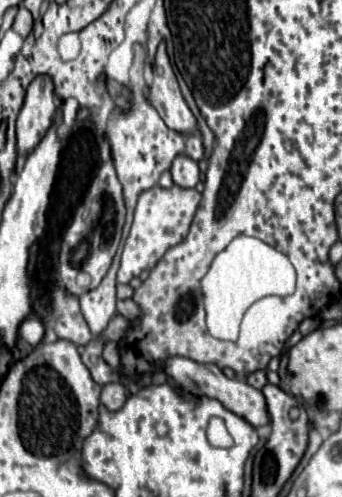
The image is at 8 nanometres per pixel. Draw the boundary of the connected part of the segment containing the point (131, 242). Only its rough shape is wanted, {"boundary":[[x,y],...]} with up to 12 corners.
{"boundary":[[142,192],[118,282],[152,270],[188,234],[200,192]]}

